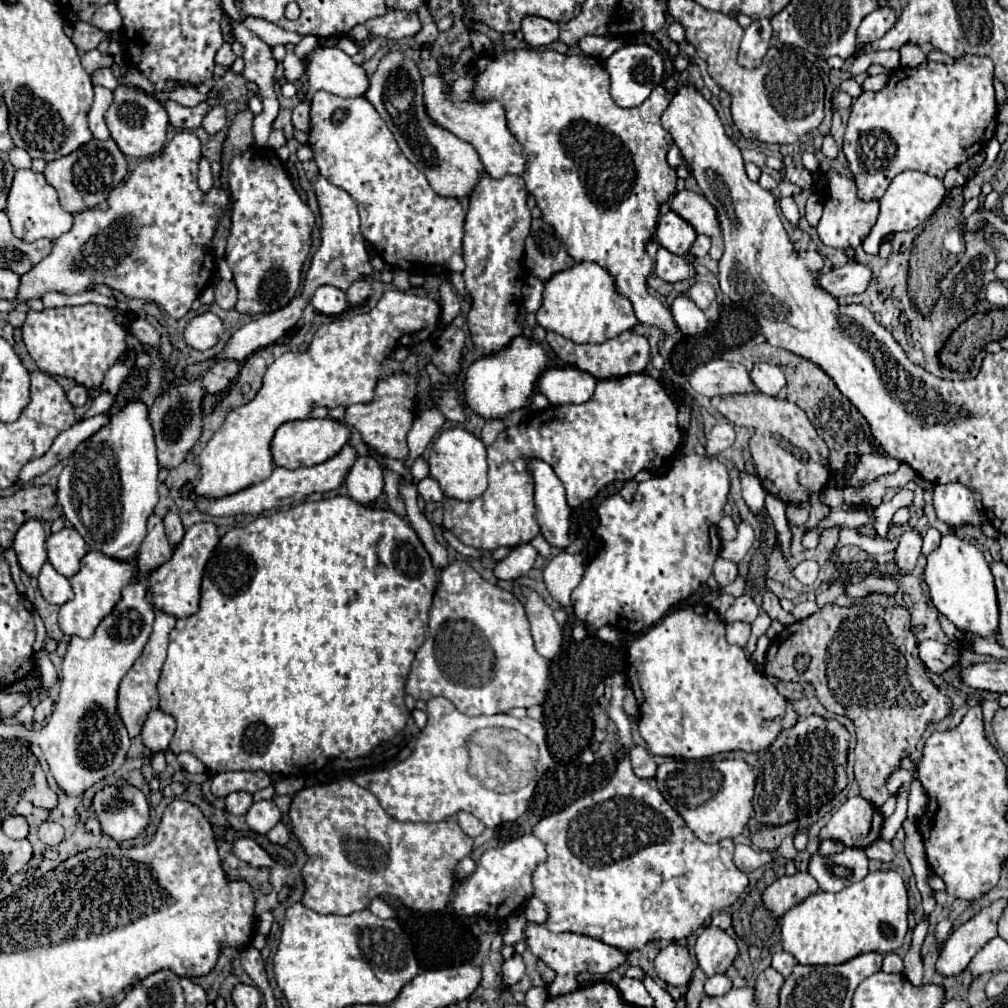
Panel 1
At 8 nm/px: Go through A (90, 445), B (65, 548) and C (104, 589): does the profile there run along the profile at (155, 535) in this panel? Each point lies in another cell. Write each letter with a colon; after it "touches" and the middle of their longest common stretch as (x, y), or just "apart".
A: touches (145, 534)
B: apart
C: touches (136, 564)

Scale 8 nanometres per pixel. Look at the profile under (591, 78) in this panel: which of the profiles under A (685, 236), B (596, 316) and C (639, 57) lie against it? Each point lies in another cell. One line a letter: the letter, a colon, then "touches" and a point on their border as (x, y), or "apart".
A: touches (656, 227)
B: touches (615, 285)
C: touches (613, 98)

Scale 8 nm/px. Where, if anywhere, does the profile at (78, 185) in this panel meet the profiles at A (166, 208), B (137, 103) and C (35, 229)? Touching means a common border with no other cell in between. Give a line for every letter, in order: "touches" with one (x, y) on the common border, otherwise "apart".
A: touches (117, 186)
B: touches (119, 148)
C: touches (57, 195)

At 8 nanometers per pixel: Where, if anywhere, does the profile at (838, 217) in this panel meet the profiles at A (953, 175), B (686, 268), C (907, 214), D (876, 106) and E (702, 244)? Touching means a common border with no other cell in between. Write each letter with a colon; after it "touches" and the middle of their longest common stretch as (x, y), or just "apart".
A: apart
B: apart
C: touches (874, 223)
D: touches (859, 197)
E: apart

